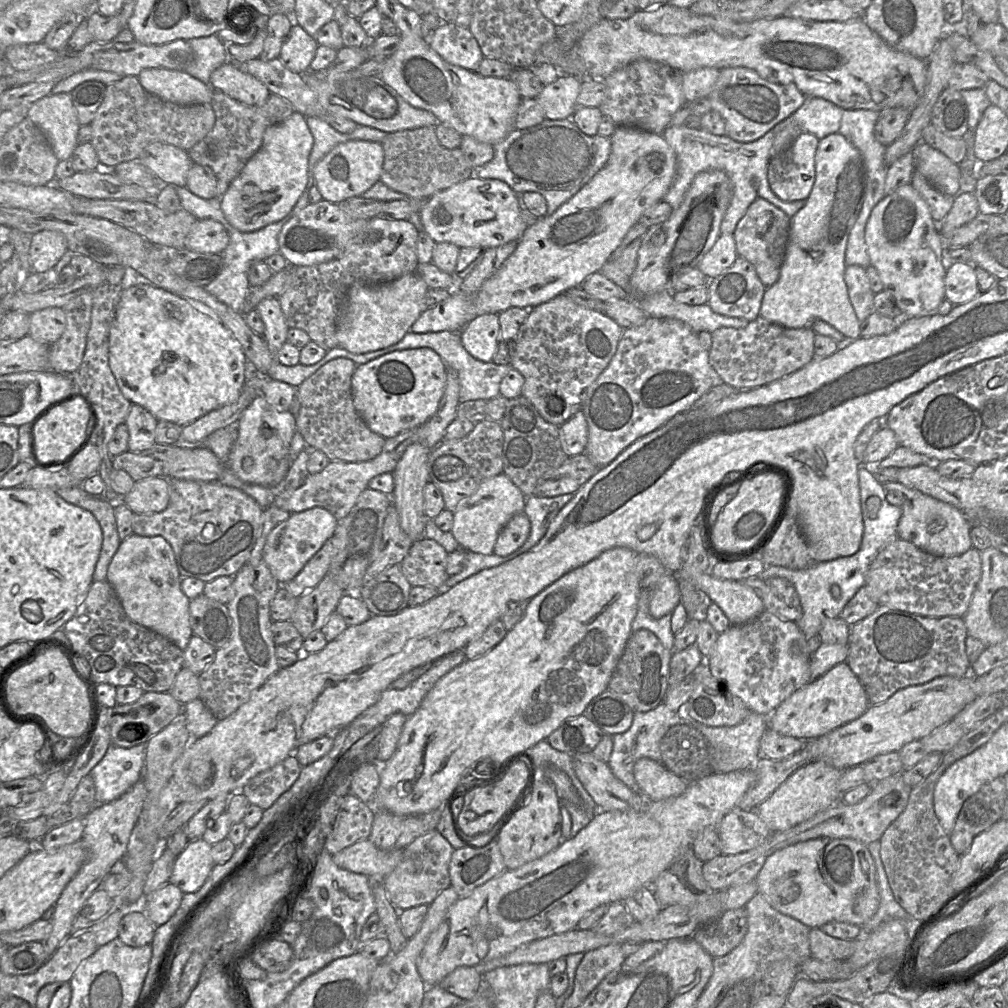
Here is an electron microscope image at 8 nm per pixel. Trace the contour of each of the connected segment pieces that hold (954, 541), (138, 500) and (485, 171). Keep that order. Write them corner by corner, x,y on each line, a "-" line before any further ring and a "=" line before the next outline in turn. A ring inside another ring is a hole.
890,482
882,485
885,492
898,492
903,498
903,504
900,506
902,516
897,526
897,536
900,539
938,557
958,556
973,547
970,537
972,526
960,510
901,483
=
149,477
135,482
121,502
134,514
147,514
164,511
168,506
169,498
168,479
=
568,117
544,119
528,128
515,128
493,149
493,158
473,168
473,176
502,180
518,195
539,193
546,200
547,215
551,215
606,164
611,153
611,140
608,136
586,135

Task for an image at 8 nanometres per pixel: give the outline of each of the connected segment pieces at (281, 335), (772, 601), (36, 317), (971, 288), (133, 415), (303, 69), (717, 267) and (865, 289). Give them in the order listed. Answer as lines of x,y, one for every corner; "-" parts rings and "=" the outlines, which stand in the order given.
266,298
261,300
255,309
264,323
263,338
270,352
276,356
287,342
287,333
290,329
280,303
277,298
=
780,577
769,578
765,582
769,591
762,598
764,610
786,621
796,622
801,619
803,611
793,584
=
49,307
30,314
29,336
38,342
51,344
57,341
66,327
62,308
=
948,263
944,277
945,299
953,305
964,304
979,293
975,266
966,263
=
131,404
125,421
129,432
128,451
142,452
155,444
155,430
158,421
146,409
=
293,24
284,41
278,59
292,72
303,74
310,71
318,43
300,25
=
733,234
719,235
712,249
704,256
697,269
705,274
708,279
720,275
737,259
736,242
=
859,265
846,266
845,283
852,307
858,320
862,322
875,311
873,306
875,294
870,288
865,268

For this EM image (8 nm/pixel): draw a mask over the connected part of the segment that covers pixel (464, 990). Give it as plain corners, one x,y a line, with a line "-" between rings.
461,966
448,974
439,986
447,992
470,1000
477,995
483,982
483,974
477,967

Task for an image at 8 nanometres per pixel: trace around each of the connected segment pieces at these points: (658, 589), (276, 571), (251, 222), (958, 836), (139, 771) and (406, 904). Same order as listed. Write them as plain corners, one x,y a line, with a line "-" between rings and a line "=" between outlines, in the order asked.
667,572
657,582
649,604
649,613
659,619
672,613
681,601
679,585
675,575
=
314,507
303,512
293,513
268,534
262,560
282,585
292,580
315,553
320,551
325,542
332,537
336,526
337,520
324,508
=
295,111
282,122
267,128
260,149
247,161
223,196
218,197
227,221
242,232
252,232
286,217
307,186
308,161
313,143
313,136
307,126
306,117
=
1003,776
985,783
978,792
963,802
954,828
948,834
952,847
959,855
963,855
969,850
975,836
987,830
1002,818
1005,802
1006,788
=
146,744
130,748
110,745
104,757
89,773
94,781
96,804
111,802
142,778
=
436,829
419,836
403,849
403,856
396,868
386,877
382,878
390,901
398,910
404,910
419,905
430,905
441,891
450,887
449,864
454,848

